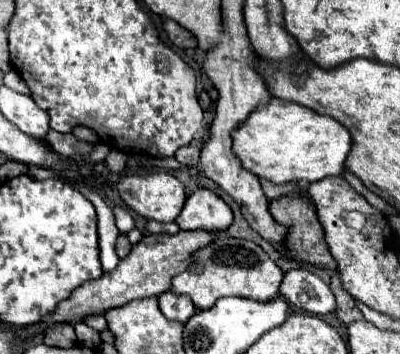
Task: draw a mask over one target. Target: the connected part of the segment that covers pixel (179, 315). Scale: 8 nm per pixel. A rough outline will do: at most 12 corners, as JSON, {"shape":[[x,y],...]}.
{"shape":[[160,295],[166,319],[186,323],[196,313],[188,297]]}

